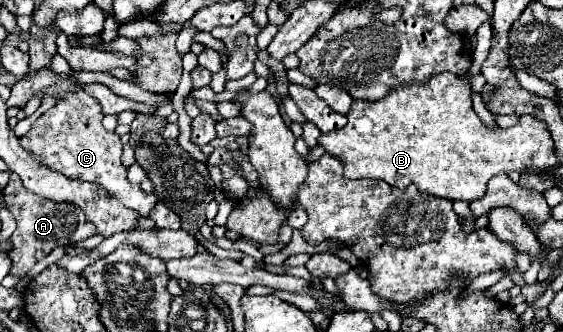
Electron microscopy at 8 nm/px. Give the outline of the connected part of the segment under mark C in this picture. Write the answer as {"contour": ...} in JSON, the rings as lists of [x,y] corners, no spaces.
{"contour":[[[66,92],[54,108],[46,110],[30,128],[26,136],[20,138],[20,144],[30,150],[42,164],[50,166],[52,170],[58,170],[70,178],[94,182],[110,196],[114,196],[120,204],[126,208],[132,208],[140,212],[142,216],[148,216],[152,206],[156,204],[154,194],[146,194],[140,184],[132,184],[126,174],[128,168],[122,164],[122,142],[118,134],[108,132],[102,126],[102,106],[96,98],[80,96],[76,92]]]}

